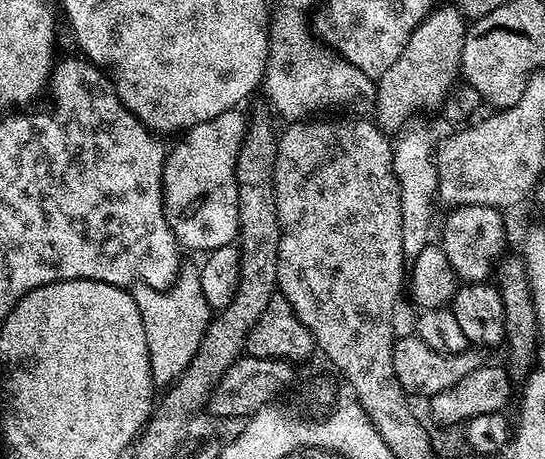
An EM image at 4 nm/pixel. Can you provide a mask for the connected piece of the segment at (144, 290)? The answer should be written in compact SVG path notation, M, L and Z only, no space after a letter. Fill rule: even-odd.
M180 266L179 276L166 291L158 291L141 283L134 288L133 294L144 321L151 358L151 378L156 384L170 385L187 368L189 361L193 361L213 318L211 306L207 304L205 293L201 291L199 267Z

